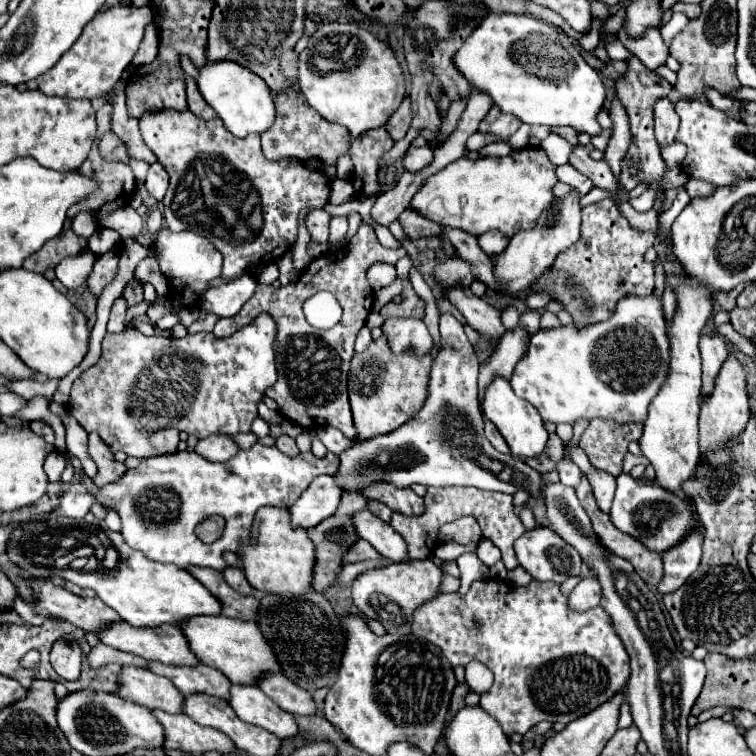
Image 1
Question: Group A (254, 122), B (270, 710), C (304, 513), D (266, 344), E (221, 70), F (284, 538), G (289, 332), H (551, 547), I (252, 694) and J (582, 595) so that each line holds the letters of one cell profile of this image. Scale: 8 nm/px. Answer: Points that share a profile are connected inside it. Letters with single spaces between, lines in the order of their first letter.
A E
B I
C
D
F
G
H
J

